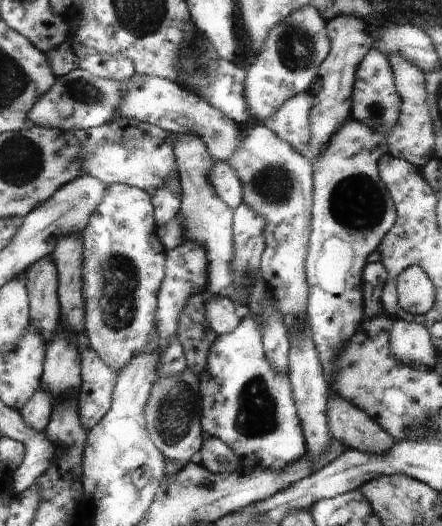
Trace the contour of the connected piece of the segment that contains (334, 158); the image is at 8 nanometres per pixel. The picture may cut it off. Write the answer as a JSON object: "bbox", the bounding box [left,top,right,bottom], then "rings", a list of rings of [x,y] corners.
{"bbox":[307,118,396,397],"rings":[[[353,118],[330,138],[313,165],[314,208],[311,218],[310,253],[307,254],[307,279],[310,283],[309,326],[318,348],[323,374],[326,376],[328,395],[338,397],[337,386],[339,371],[343,367],[342,357],[347,343],[358,333],[366,318],[363,295],[363,270],[366,269],[368,256],[379,249],[384,235],[396,221],[395,205],[390,191],[379,176],[378,161],[390,153],[390,141],[385,134],[371,129],[367,124]]]}

